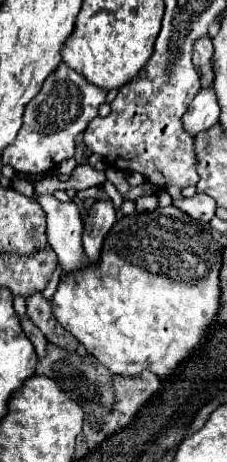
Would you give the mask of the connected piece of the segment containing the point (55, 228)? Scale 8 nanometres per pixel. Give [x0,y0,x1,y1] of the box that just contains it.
[33,195,85,273]

